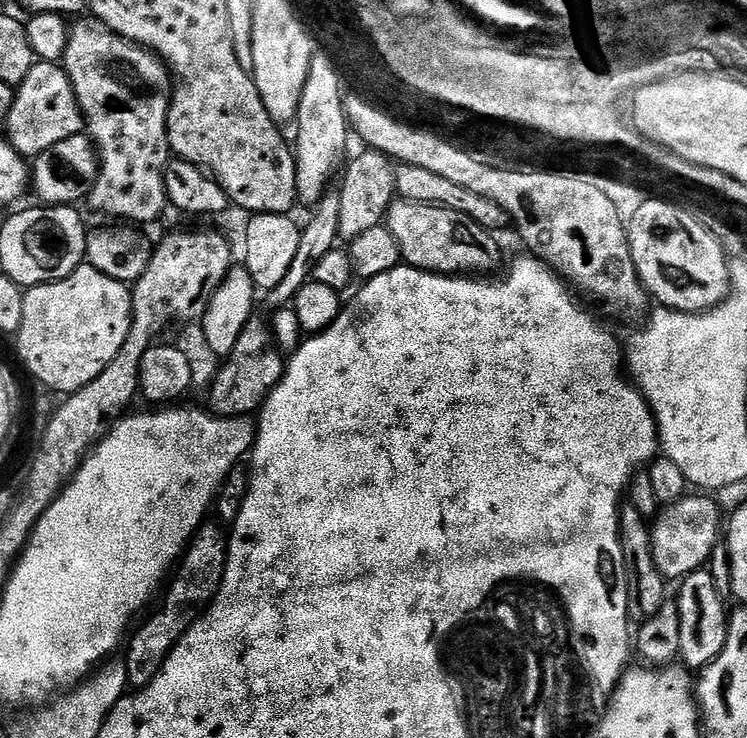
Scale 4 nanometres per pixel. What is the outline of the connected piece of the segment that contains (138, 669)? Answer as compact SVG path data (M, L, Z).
M205 522L196 530L192 537L170 583L167 585L168 593L160 604L160 609L149 618L148 624L144 624L136 633L131 633L127 641L128 653L122 657L122 663L126 670L128 688L139 690L145 688L160 672L165 658L170 650L184 635L184 629L190 621L215 597L216 591L224 577L224 564L228 560L228 542L226 532L216 524Z

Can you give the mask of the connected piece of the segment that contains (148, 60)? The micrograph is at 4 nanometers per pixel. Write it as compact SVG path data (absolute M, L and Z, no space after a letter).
M80 18L75 22L77 24L73 28L71 25L70 31L66 36L66 43L62 48L62 53L64 52L62 67L68 75L69 83L72 84L72 93L76 96L76 105L80 108L83 123L86 125L87 135L94 145L95 151L98 153L98 171L91 181L91 184L93 183L92 189L87 189L86 201L88 200L89 206L94 211L101 212L104 216L117 216L120 220L133 220L136 224L148 224L151 220L158 219L168 204L168 195L164 192L164 166L170 159L170 149L168 147L168 106L170 96L166 91L170 84L170 73L156 53L149 52L148 49L140 47L139 44L132 43L131 40L123 40L118 33L109 30L101 20Z

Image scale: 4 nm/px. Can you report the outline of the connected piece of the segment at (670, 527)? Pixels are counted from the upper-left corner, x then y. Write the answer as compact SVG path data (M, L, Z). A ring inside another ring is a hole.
M685 495L674 503L661 507L651 521L651 543L653 561L657 570L665 578L683 578L692 572L701 571L716 548L716 539L722 536L722 512L715 499L707 500L707 495Z

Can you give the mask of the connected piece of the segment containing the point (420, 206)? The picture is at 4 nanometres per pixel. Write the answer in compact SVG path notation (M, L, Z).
M398 198L391 202L384 224L398 242L401 259L409 267L440 275L486 274L498 262L496 238L457 211Z

